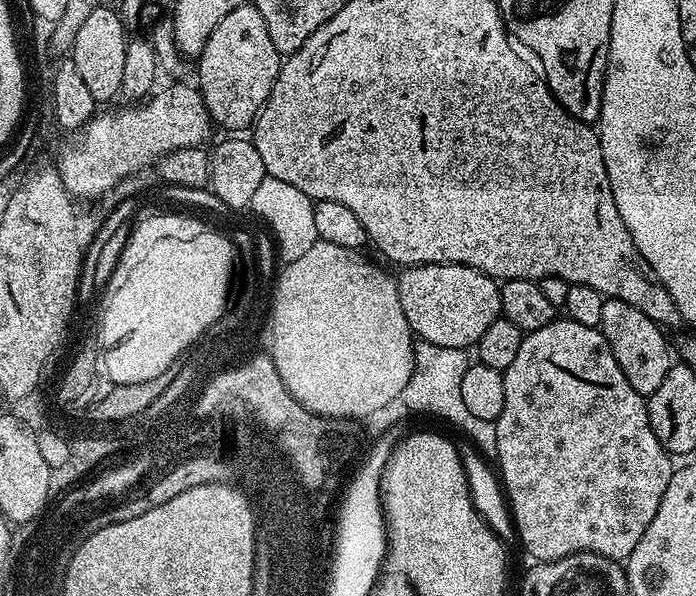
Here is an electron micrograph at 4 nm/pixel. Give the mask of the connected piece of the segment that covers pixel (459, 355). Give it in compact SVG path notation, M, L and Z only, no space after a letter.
M417 341L414 345L415 358L422 360L422 386L426 386L425 415L436 416L448 420L462 430L467 439L475 445L477 451L485 457L492 458L496 454L496 424L493 420L478 418L466 410L466 402L462 401L462 375L468 369L470 358L463 348L434 346L433 343Z

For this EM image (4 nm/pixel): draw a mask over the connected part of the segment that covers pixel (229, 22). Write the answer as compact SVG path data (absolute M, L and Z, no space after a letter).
M245 2L238 10L230 10L230 14L214 26L214 34L206 38L198 63L198 91L213 125L220 127L221 124L232 134L243 133L243 128L251 129L274 90L282 63L281 54L274 42L270 42L270 30L266 30L266 22L255 3Z

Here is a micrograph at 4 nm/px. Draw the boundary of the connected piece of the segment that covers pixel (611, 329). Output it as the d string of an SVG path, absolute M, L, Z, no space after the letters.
M605 299L602 306L602 322L600 333L606 338L610 350L614 350L614 362L622 366L622 374L626 374L626 382L638 390L642 397L650 397L658 386L662 386L662 378L670 371L674 363L674 356L668 353L668 340L665 329L655 324L642 310L630 306L630 302Z

